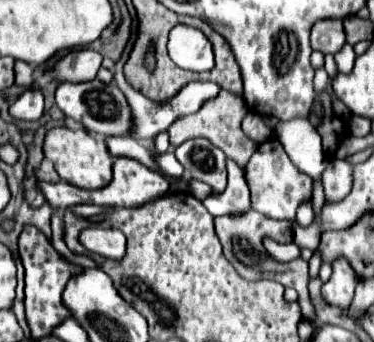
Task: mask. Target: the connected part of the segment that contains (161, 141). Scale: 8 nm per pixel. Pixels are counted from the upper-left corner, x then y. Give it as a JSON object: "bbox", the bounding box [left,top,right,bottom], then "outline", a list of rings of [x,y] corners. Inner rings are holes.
{"bbox":[155,91,257,169],"outline":[[[221,91],[215,99],[207,101],[195,115],[187,115],[187,117],[175,121],[175,123],[169,127],[169,135],[168,132],[165,131],[161,132],[159,137],[155,137],[155,153],[157,153],[157,155],[167,153],[167,151],[169,151],[169,141],[171,141],[171,145],[179,145],[179,143],[183,143],[183,141],[187,141],[187,139],[193,139],[193,137],[207,137],[211,143],[219,145],[219,147],[223,149],[223,153],[225,153],[229,159],[233,159],[233,161],[243,169],[243,167],[247,165],[249,157],[257,151],[257,143],[253,143],[253,141],[241,131],[241,121],[243,121],[243,117],[247,115],[247,111],[249,111],[249,109],[247,109],[247,105],[243,103],[241,97],[237,97],[237,95],[231,93],[231,91]]]}

